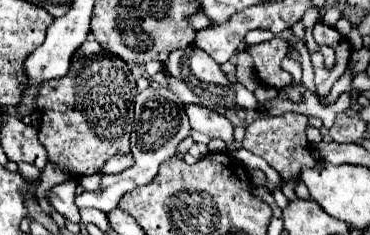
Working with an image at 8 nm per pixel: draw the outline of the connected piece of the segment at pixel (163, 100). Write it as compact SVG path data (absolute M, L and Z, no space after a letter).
M147 88L137 94L135 98L135 120L133 120L133 134L131 134L131 152L135 158L133 168L127 168L121 174L105 174L101 182L99 192L83 192L75 196L77 206L87 206L87 208L97 208L105 214L117 208L121 196L137 186L149 184L157 168L179 154L179 144L191 134L191 124L185 114L185 104L177 102L177 96L169 88Z

